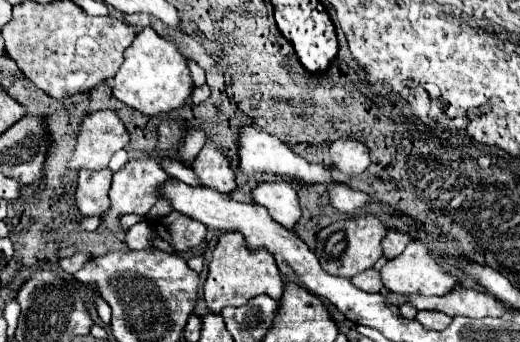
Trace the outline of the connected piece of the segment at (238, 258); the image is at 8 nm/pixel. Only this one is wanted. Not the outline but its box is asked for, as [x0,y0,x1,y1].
[204,233,284,314]

